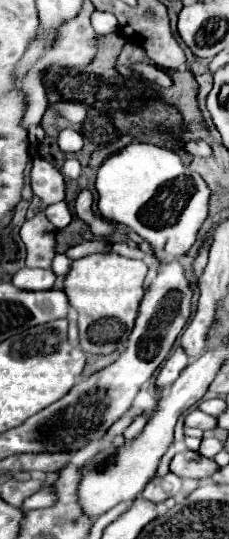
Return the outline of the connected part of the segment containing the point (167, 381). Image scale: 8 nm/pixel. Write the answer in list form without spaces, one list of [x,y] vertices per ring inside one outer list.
[[[176,344],[170,358],[164,362],[160,374],[158,374],[158,380],[156,380],[156,386],[160,388],[168,388],[176,378],[178,374],[188,366],[188,356],[182,354],[182,348]]]

